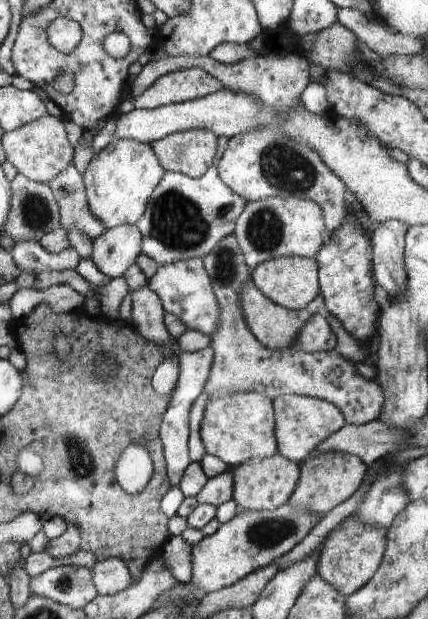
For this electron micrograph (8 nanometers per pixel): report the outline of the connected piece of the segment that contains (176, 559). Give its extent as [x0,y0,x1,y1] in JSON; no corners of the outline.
[161,535,194,584]

